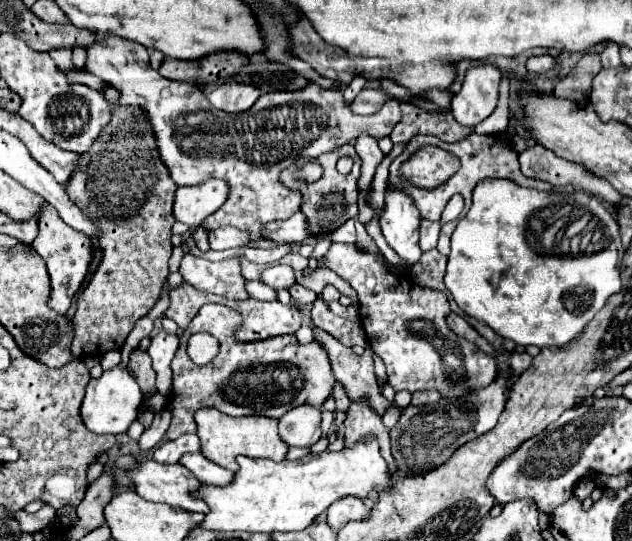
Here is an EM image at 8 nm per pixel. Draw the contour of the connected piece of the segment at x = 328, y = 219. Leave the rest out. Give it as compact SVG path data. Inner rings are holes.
M351 143L339 147L337 151L331 151L331 153L327 153L327 155L319 155L317 159L307 159L307 161L315 161L315 163L319 163L319 165L325 169L325 173L323 173L323 177L321 177L319 181L315 181L315 183L311 183L311 185L307 185L305 181L295 181L295 179L291 177L293 171L295 171L295 167L283 169L281 175L279 175L279 181L281 181L287 189L299 189L299 191L301 191L301 195L303 195L301 211L303 211L303 215L307 217L307 229L309 229L309 233L311 233L313 237L317 237L317 235L327 235L327 233L335 231L337 227L341 227L347 219L357 217L357 195L359 195L359 193L357 193L357 179L359 179L359 167L361 167L361 165L359 165L357 151L355 151L355 147L353 147ZM343 155L349 155L349 157L355 161L355 167L353 167L353 171L351 171L349 175L341 175L341 173L335 169L337 159L343 157Z

